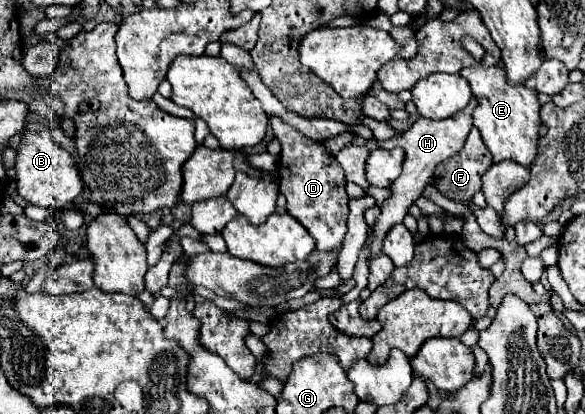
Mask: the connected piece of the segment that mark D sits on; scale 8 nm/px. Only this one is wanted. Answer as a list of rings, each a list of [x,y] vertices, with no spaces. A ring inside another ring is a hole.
[[[271,117],[271,127],[275,137],[281,143],[279,157],[279,193],[287,199],[287,213],[295,217],[315,239],[319,251],[335,251],[343,243],[349,197],[345,193],[345,173],[339,167],[337,159],[325,151],[323,143],[311,141],[301,135],[297,129],[283,123],[279,117]]]

